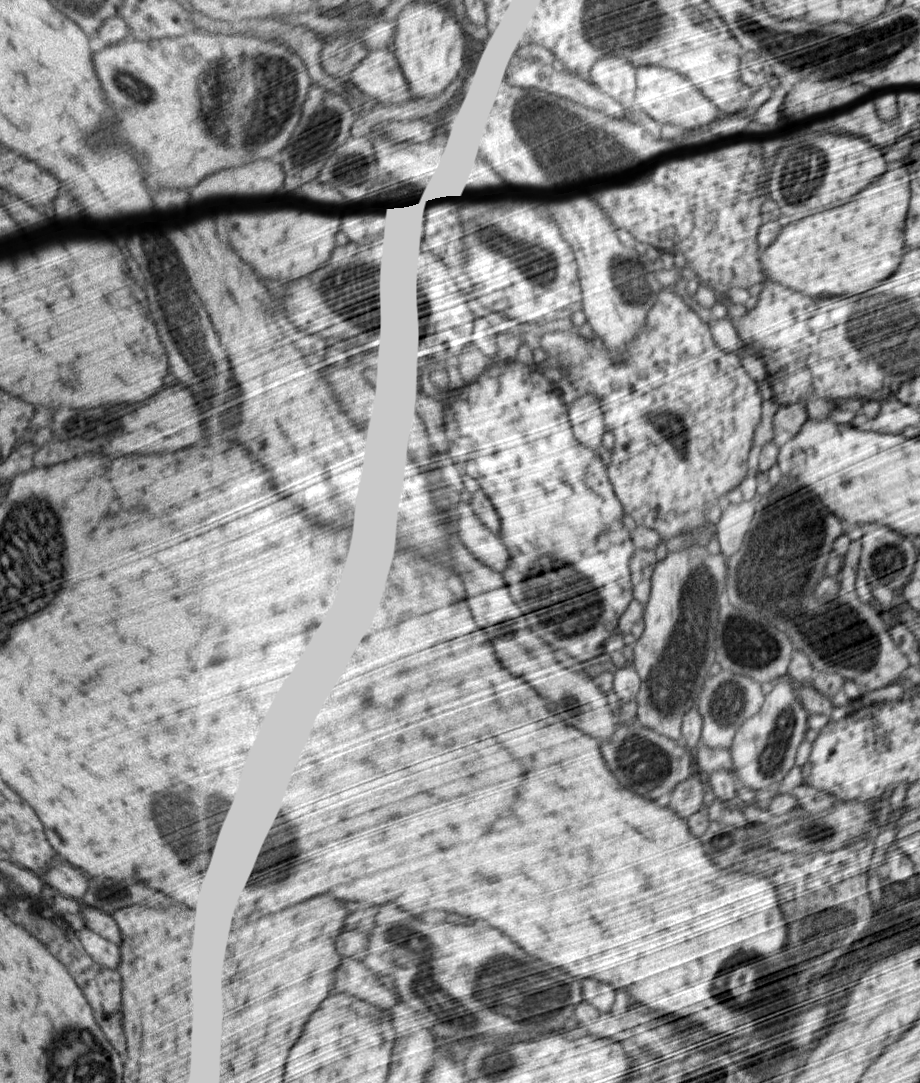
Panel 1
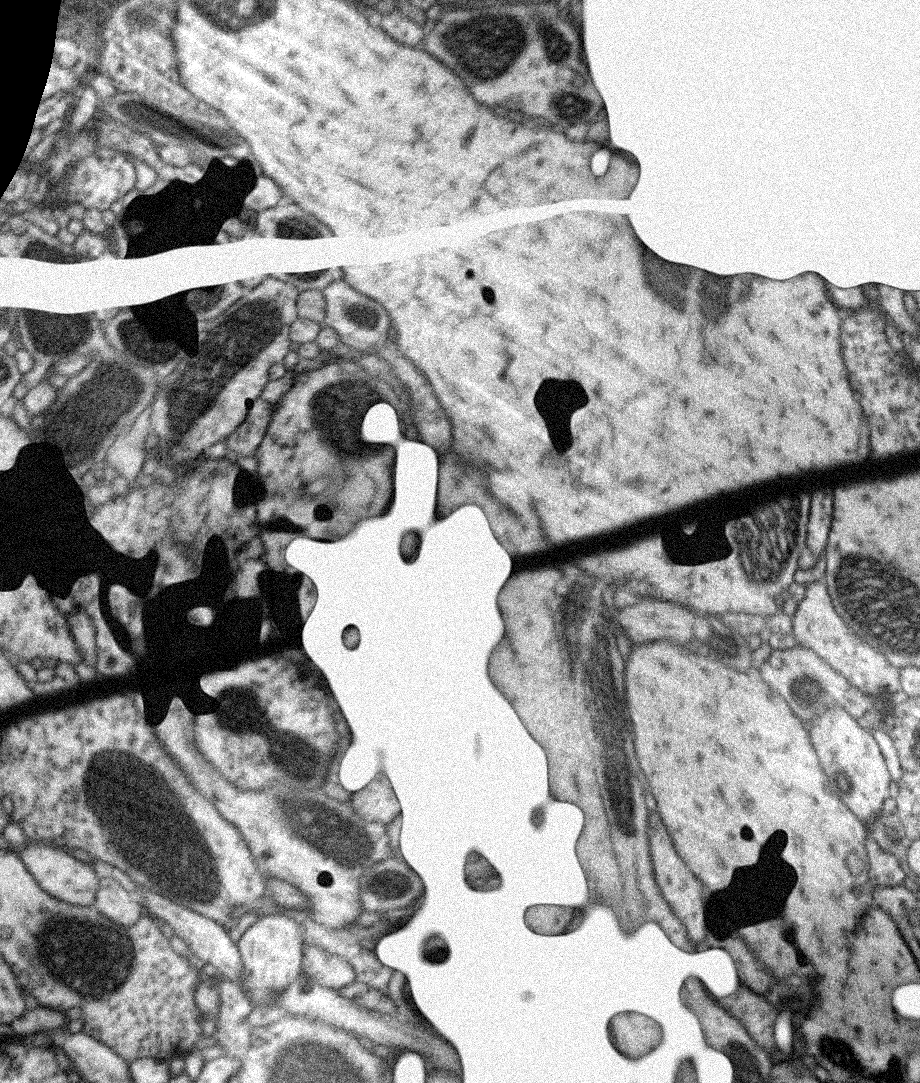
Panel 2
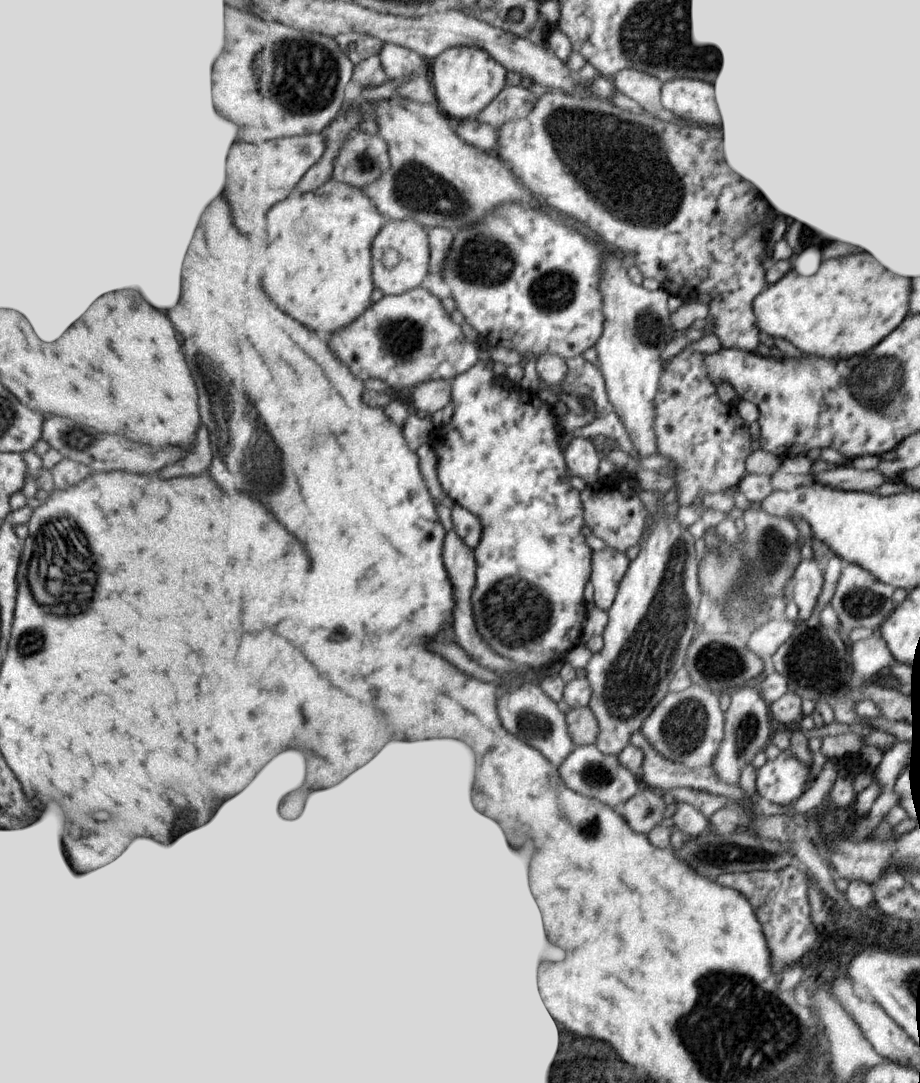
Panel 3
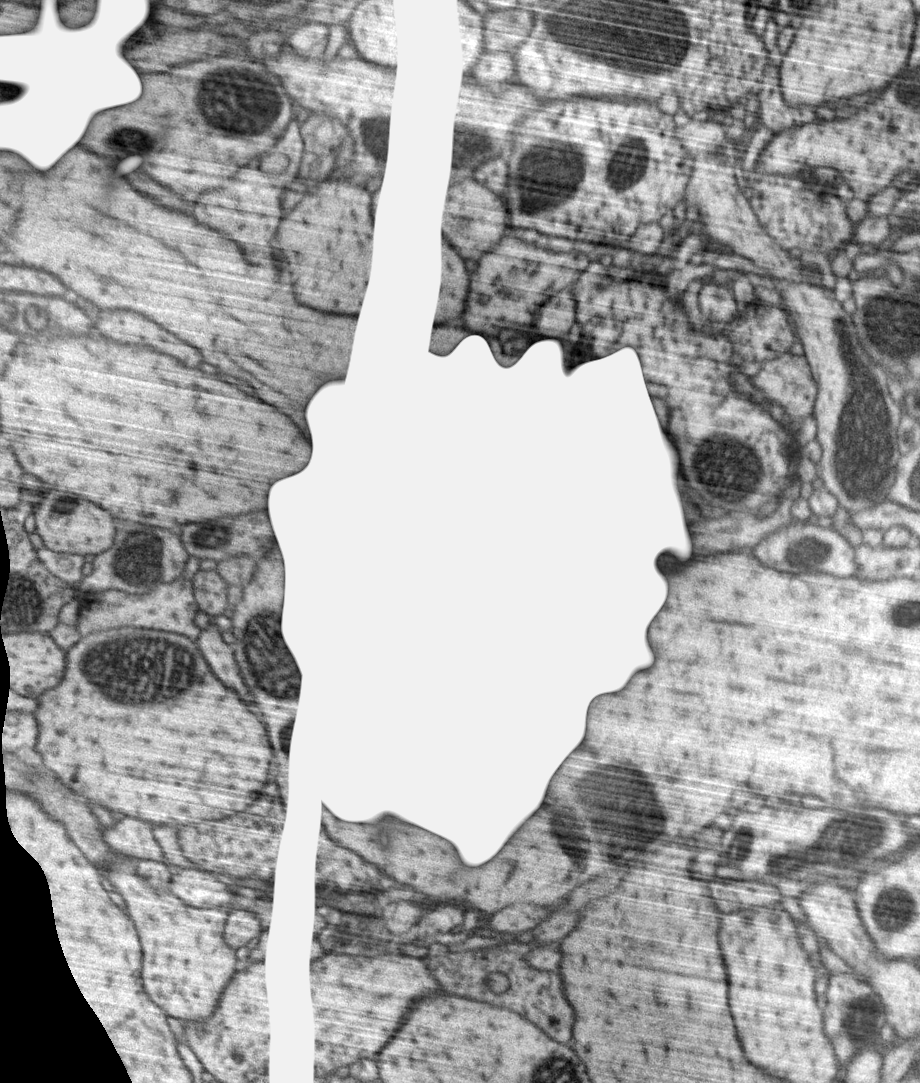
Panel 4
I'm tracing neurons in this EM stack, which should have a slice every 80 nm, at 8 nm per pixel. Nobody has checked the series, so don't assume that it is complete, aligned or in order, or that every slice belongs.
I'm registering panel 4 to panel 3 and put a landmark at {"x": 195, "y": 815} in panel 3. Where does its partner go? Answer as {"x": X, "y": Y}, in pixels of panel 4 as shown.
{"x": 567, "y": 803}

